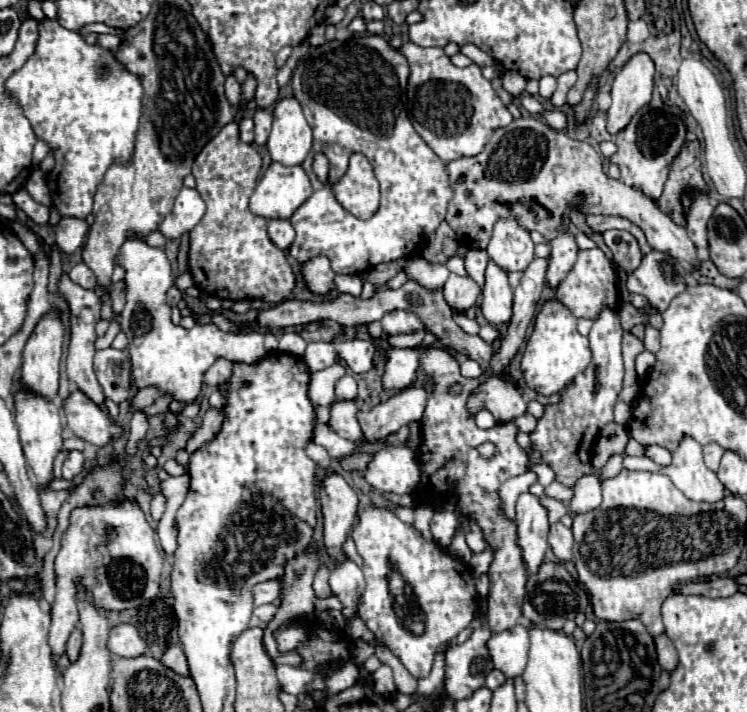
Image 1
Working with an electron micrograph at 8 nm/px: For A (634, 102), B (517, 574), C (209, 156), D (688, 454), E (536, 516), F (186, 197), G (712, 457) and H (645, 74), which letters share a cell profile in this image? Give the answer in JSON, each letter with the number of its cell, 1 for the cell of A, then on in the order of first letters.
{"A":1,"B":2,"C":3,"D":4,"E":5,"F":6,"G":7,"H":1}

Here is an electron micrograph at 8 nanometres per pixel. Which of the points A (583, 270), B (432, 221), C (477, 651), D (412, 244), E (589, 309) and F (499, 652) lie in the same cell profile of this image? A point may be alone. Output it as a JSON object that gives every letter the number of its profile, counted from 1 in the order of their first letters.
{"A":1,"B":2,"C":3,"D":2,"E":1,"F":4}

